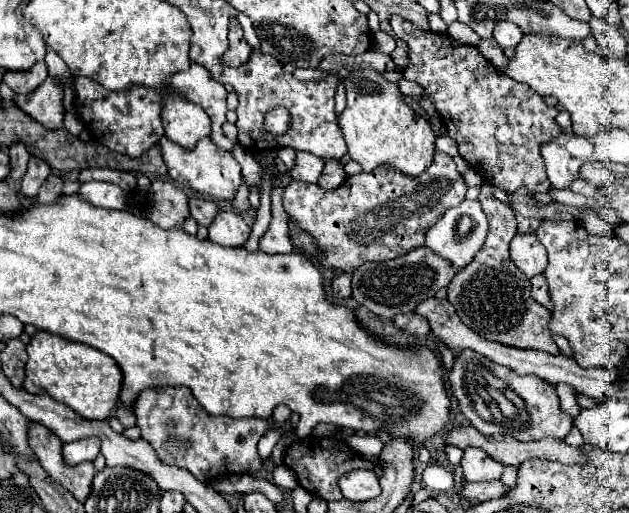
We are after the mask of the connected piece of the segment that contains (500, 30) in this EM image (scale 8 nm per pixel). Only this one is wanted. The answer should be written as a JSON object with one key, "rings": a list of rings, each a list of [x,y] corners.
{"rings":[[[496,22],[496,28],[494,28],[494,40],[498,42],[500,48],[506,48],[506,46],[516,46],[522,38],[522,30],[514,24],[514,22]]]}

